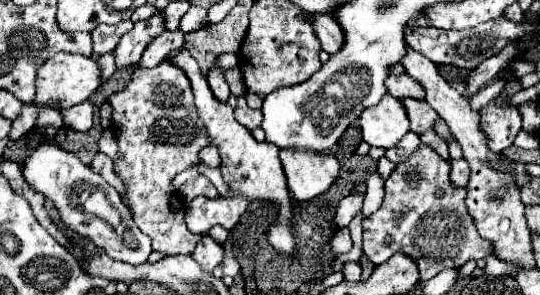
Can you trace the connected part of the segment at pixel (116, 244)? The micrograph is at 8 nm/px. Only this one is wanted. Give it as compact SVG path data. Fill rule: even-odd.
M41 106L41 108L39 108L39 118L37 118L37 124L35 124L35 126L47 136L47 140L45 140L45 144L39 144L39 148L33 150L33 154L25 160L23 176L27 178L27 182L29 182L37 192L41 192L45 198L49 198L49 200L57 206L57 210L59 210L61 220L63 220L65 226L69 226L73 232L77 232L77 234L81 234L81 236L91 238L91 242L93 242L95 246L99 246L101 250L105 250L113 260L121 260L121 262L127 262L127 264L133 264L133 266L145 264L147 258L149 258L149 254L151 254L151 250L153 250L153 248L151 248L151 240L149 240L149 236L145 236L145 234L137 228L137 224L135 224L133 218L131 218L131 212L129 212L127 206L121 202L117 190L115 190L113 186L109 186L99 174L95 174L89 166L85 166L75 154L65 152L65 150L61 150L59 146L55 146L55 144L49 142L49 140L55 136L55 132L63 126L63 120L61 120L59 110ZM95 190L107 190L109 202L119 210L121 220L125 220L125 226L131 230L135 244L127 246L127 244L121 240L121 236L117 236L115 230L113 230L105 220L101 220L101 218L97 218L97 216L93 216L93 214L83 212L83 202L85 202L87 196L89 196L91 192L95 192Z

